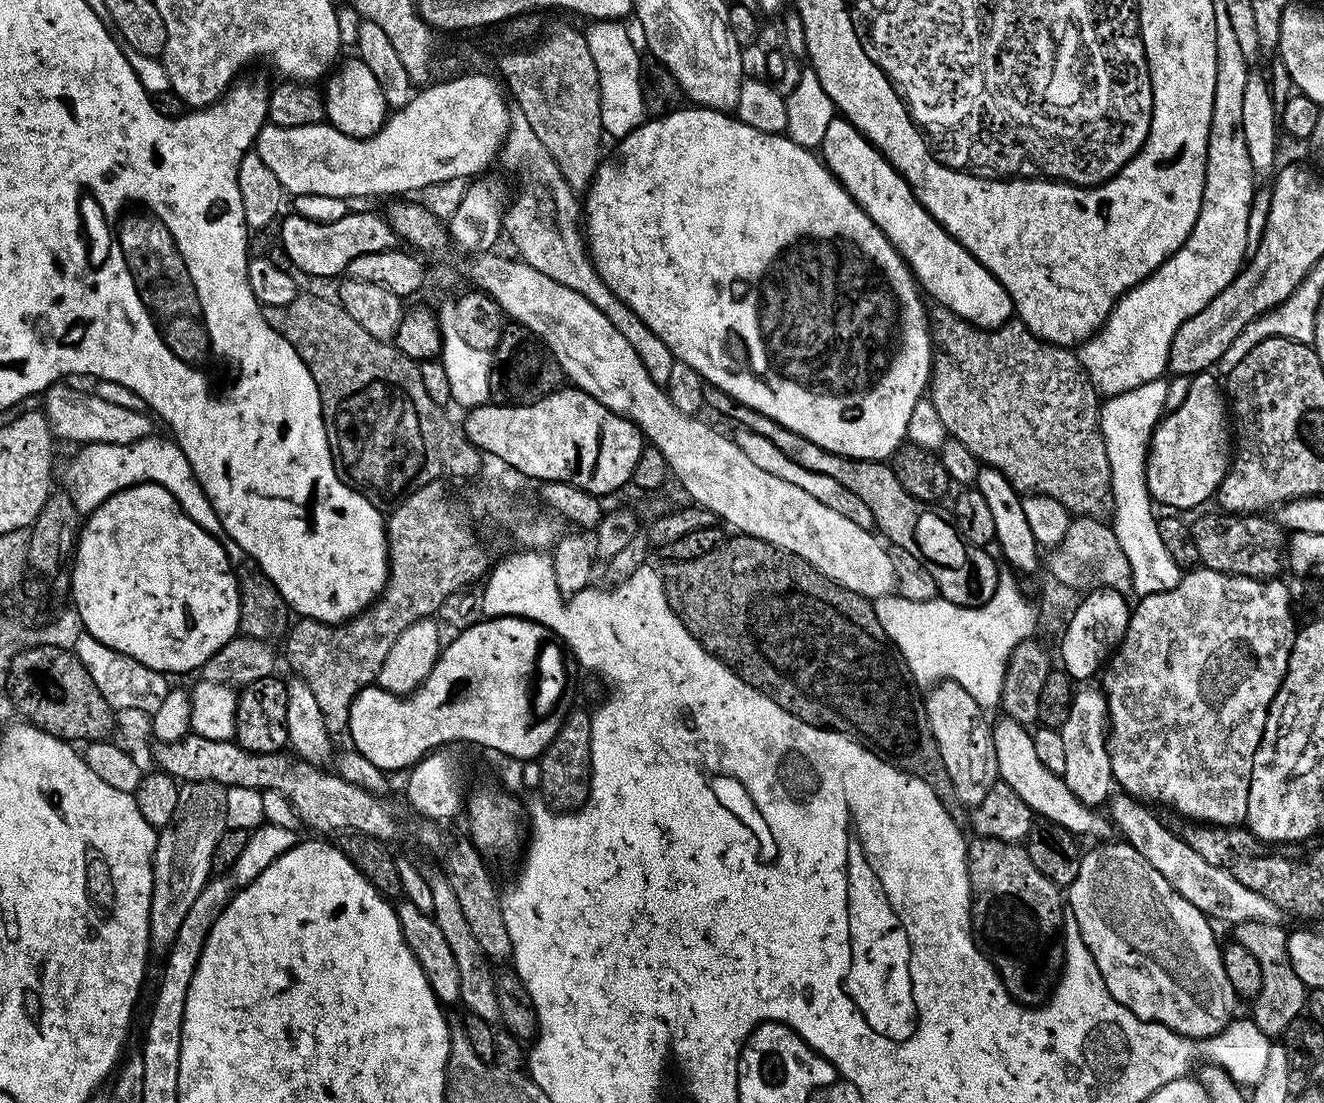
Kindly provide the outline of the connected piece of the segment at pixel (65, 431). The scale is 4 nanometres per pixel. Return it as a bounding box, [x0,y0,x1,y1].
[43,386,154,446]

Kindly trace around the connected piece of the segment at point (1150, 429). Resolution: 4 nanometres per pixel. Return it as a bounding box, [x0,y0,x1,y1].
[1099,378,1169,520]

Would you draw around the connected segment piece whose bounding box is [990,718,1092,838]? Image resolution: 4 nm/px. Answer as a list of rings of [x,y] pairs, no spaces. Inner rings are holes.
[[[1000,718],[996,729],[991,729],[994,764],[1002,784],[1004,780],[1003,787],[1017,796],[1037,817],[1045,816],[1049,825],[1066,828],[1073,834],[1088,838],[1088,828],[1092,828],[1092,810],[1081,803],[1077,793],[1059,775],[1048,769],[1037,741],[1031,735],[1028,737],[1028,734],[1027,727],[1007,718]]]

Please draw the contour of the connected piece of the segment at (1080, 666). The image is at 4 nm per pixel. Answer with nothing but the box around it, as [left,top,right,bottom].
[1060,590,1133,680]

